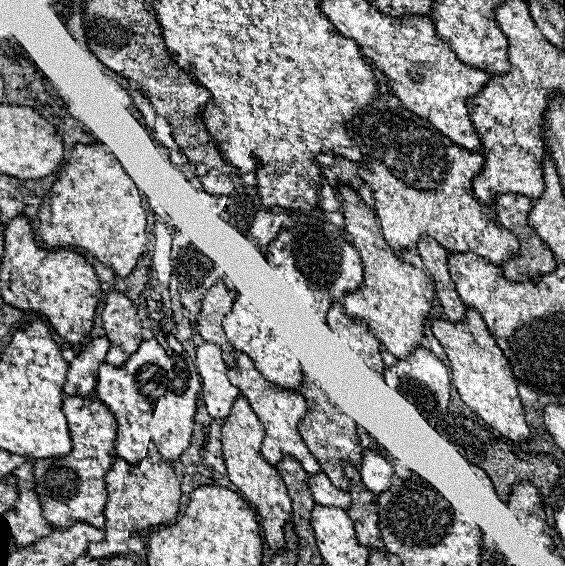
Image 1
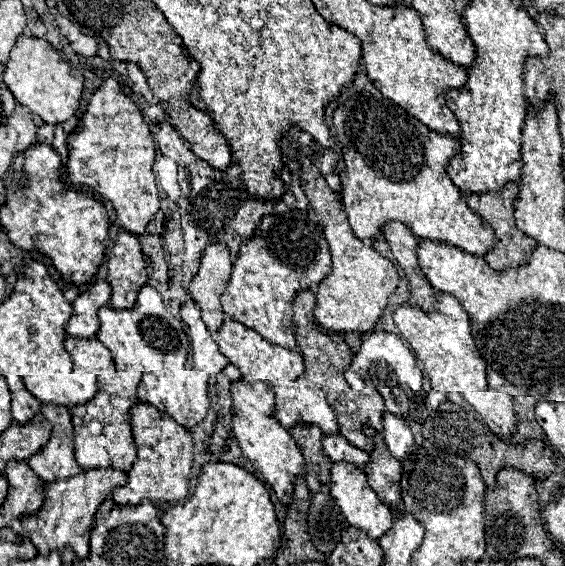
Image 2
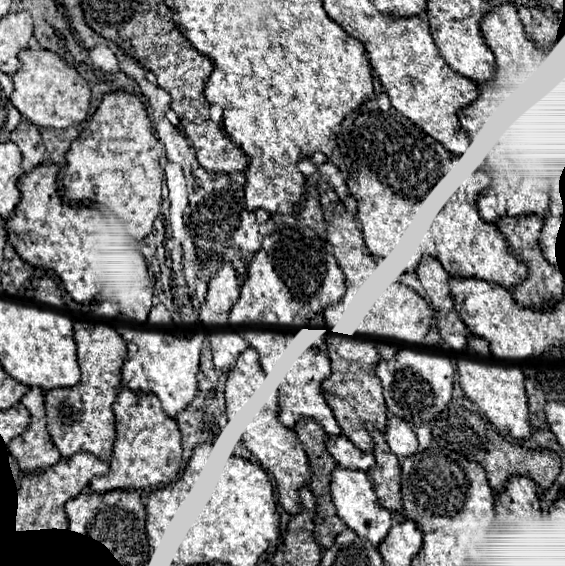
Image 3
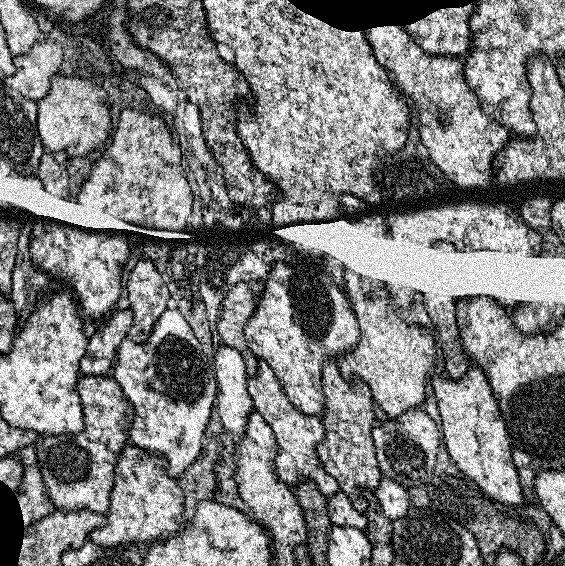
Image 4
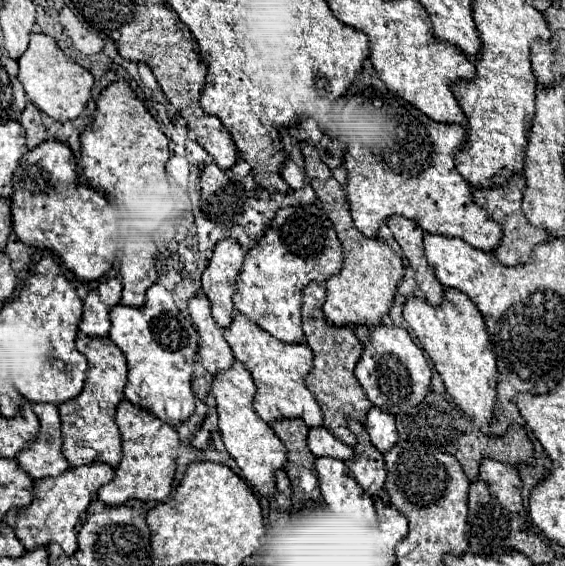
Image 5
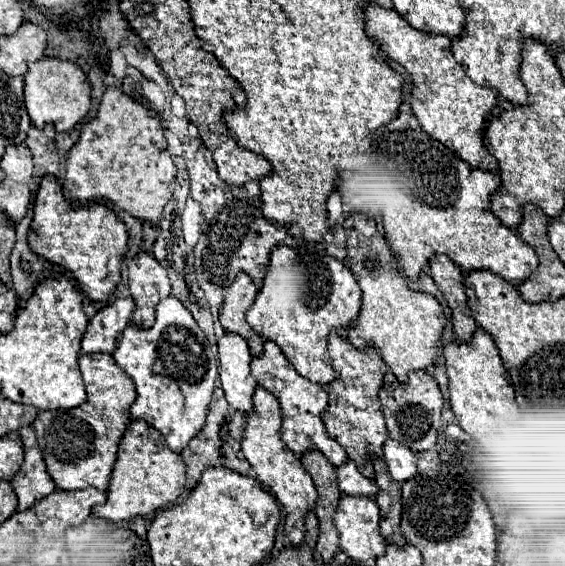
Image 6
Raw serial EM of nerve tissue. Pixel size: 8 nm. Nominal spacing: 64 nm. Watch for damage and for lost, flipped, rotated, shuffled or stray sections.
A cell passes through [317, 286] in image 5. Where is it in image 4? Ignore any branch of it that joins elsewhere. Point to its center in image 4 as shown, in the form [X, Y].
[348, 454]

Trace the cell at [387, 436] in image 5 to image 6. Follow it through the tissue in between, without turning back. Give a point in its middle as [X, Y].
[402, 463]

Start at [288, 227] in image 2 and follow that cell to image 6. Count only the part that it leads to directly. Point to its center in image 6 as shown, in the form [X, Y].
[307, 295]

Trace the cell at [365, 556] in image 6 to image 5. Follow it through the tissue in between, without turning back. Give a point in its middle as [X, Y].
[348, 502]

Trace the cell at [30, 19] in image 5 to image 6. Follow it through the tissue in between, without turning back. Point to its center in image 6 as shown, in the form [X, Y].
[28, 44]

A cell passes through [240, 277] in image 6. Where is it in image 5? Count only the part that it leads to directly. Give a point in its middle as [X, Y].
[219, 279]

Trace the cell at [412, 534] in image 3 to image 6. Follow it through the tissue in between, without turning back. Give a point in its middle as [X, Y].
[402, 563]

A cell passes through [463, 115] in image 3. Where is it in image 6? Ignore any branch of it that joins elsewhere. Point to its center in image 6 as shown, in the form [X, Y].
[537, 143]

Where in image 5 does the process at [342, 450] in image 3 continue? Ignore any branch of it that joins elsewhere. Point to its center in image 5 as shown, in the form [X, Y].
[321, 442]

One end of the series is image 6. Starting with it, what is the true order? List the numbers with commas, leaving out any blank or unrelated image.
6, 4, 1, 3, 2, 5

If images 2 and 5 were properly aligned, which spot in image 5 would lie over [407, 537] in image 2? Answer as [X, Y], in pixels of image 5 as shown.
[394, 537]

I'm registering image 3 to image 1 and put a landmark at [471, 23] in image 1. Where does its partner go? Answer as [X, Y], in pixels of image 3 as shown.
[467, 37]

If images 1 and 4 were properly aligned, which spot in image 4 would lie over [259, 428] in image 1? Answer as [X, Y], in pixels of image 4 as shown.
[271, 441]

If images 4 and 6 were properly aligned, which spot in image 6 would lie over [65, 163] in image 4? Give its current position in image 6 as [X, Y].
[52, 132]

